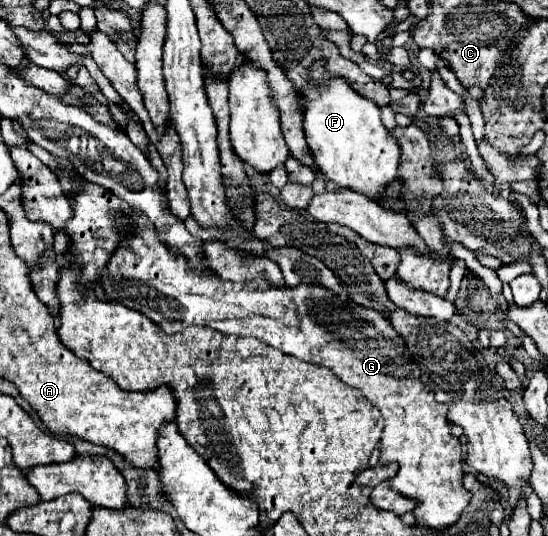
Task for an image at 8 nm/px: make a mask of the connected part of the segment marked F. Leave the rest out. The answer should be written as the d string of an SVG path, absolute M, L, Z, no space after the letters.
M321 63L313 67L311 87L303 95L307 97L303 129L321 173L341 187L361 191L369 199L379 201L399 179L399 145L385 129L379 107L355 93L345 79L325 73Z

